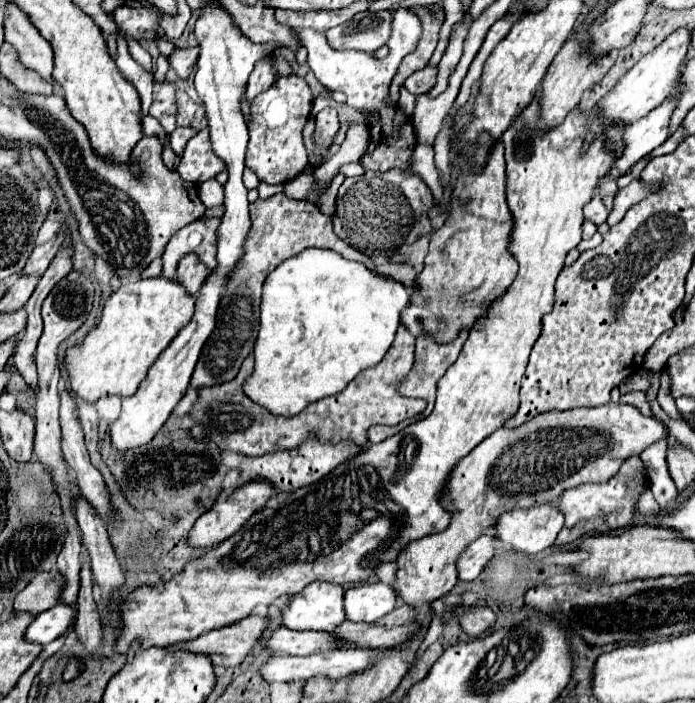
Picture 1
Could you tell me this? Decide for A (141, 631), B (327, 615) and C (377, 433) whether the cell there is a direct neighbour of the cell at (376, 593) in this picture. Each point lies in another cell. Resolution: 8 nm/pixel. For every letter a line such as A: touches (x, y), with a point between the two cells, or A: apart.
A: touches (355, 583)
B: touches (343, 603)
C: apart

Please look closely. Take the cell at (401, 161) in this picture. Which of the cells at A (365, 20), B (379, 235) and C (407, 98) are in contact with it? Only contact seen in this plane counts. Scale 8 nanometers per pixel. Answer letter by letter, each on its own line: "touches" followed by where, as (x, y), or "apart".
A: touches (344, 49)
B: touches (388, 170)
C: touches (404, 111)

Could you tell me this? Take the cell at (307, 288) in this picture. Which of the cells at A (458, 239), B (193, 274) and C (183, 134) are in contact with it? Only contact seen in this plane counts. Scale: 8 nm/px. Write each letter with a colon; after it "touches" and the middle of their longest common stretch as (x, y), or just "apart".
A: touches (404, 308)
B: apart
C: apart

